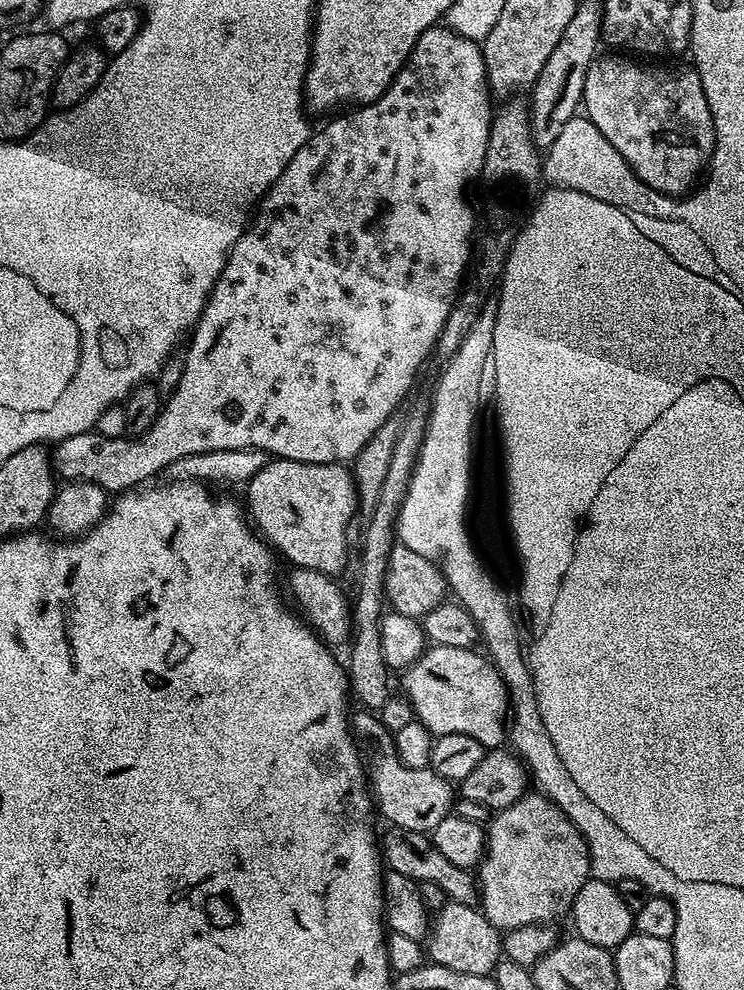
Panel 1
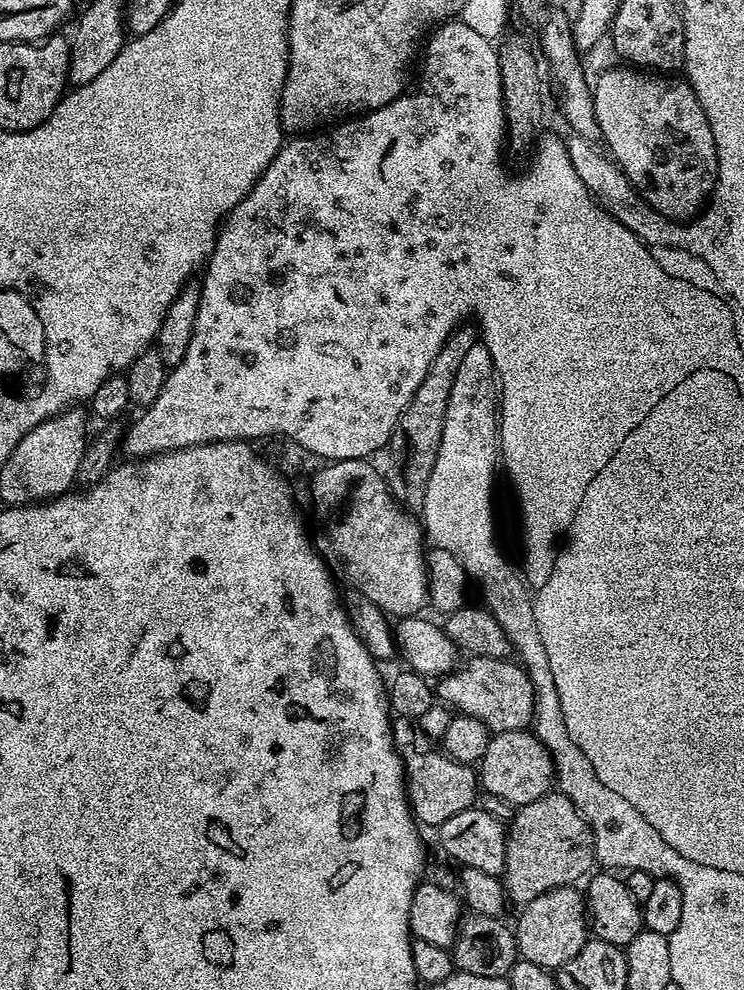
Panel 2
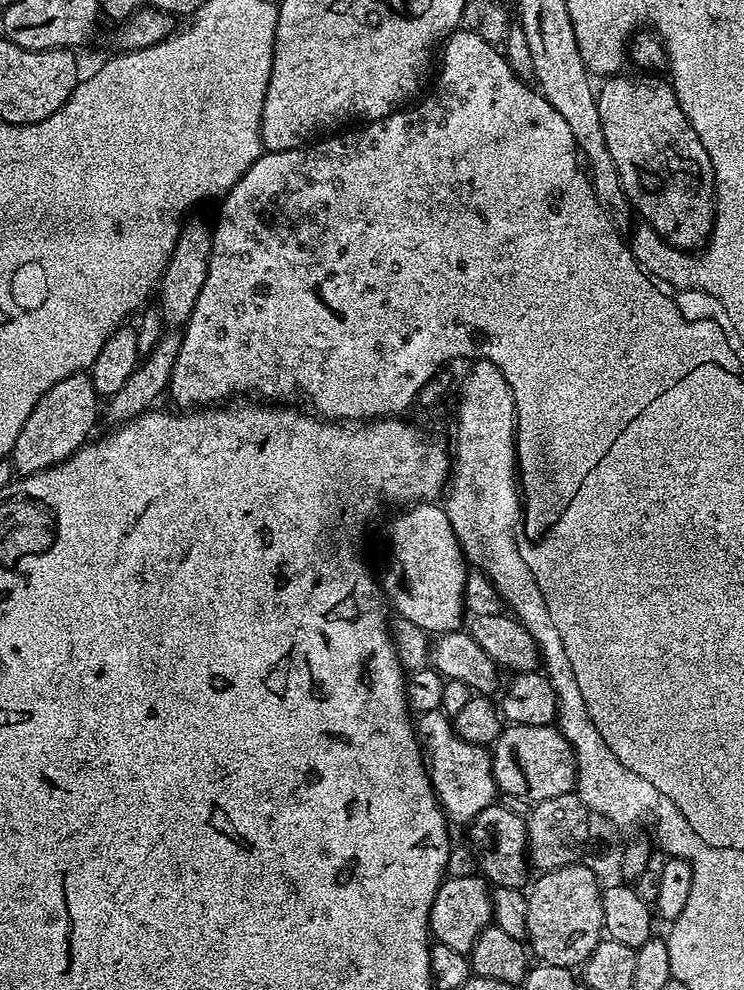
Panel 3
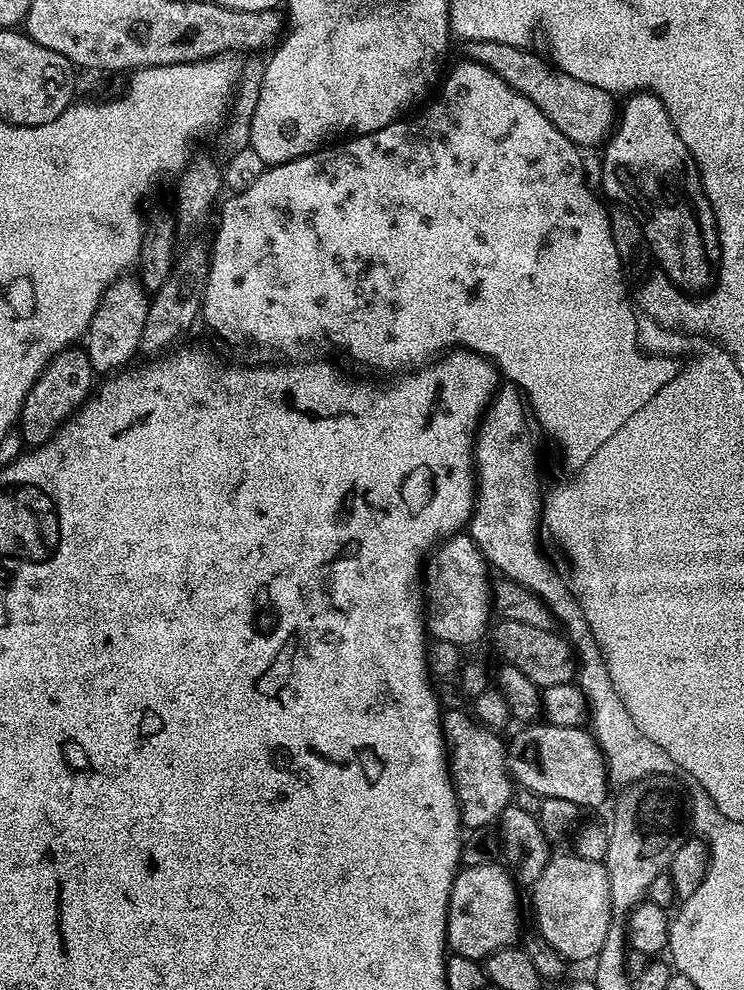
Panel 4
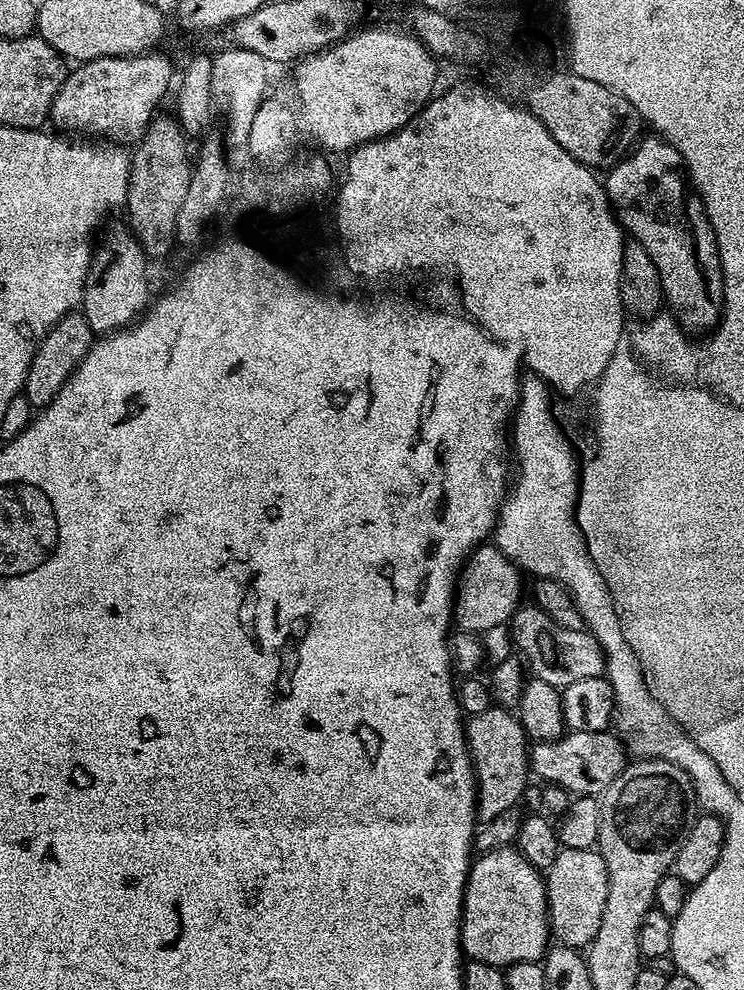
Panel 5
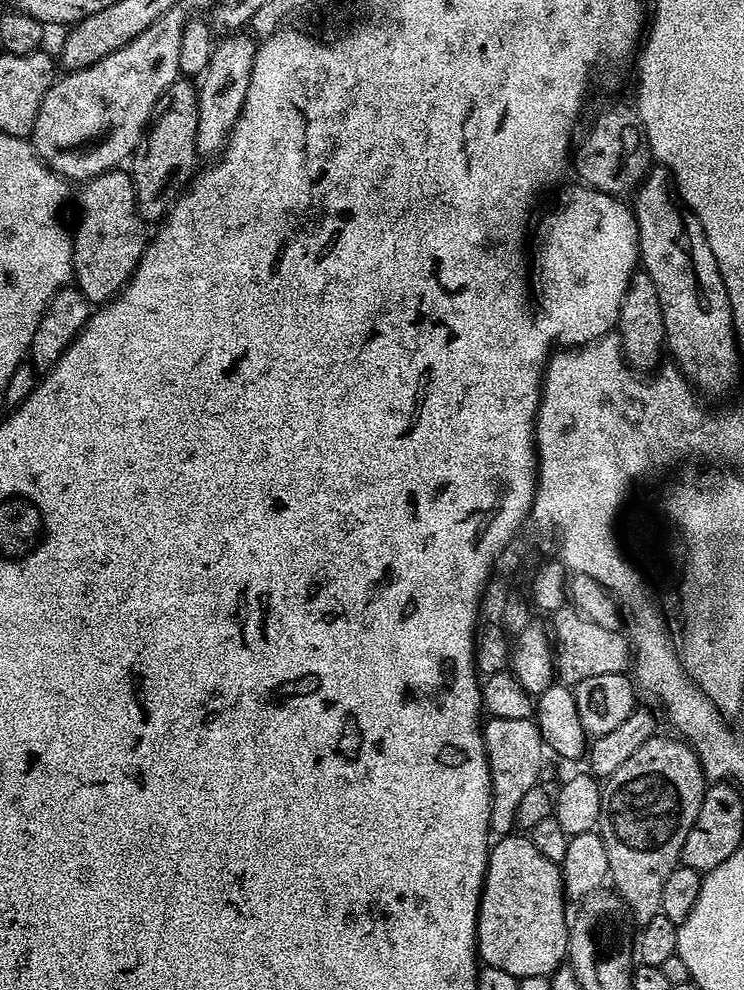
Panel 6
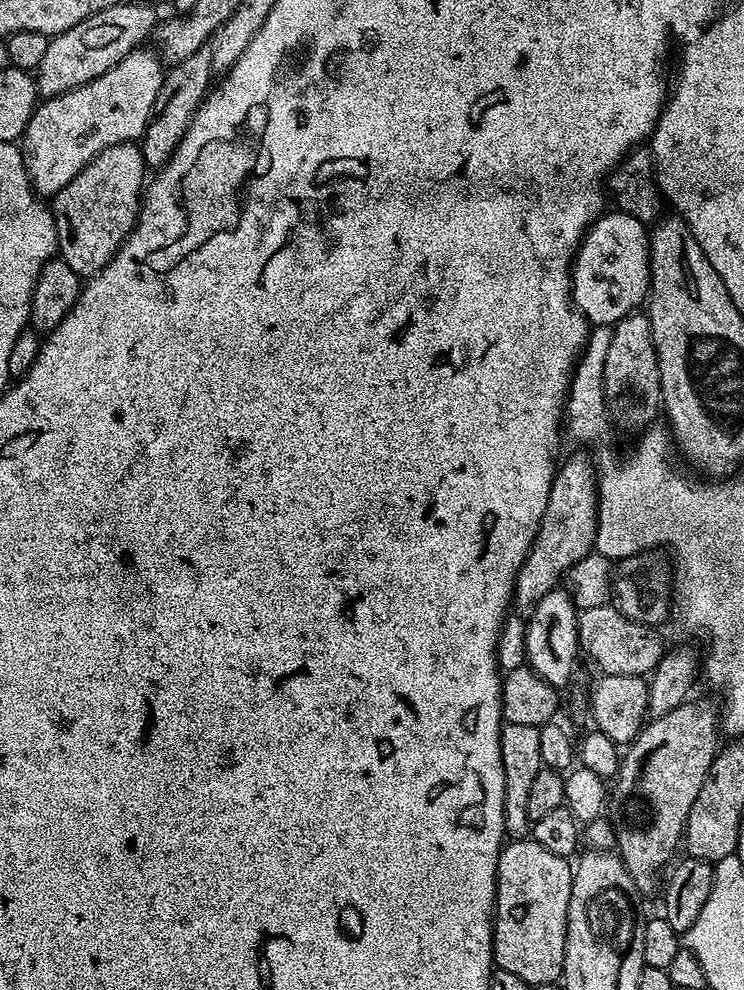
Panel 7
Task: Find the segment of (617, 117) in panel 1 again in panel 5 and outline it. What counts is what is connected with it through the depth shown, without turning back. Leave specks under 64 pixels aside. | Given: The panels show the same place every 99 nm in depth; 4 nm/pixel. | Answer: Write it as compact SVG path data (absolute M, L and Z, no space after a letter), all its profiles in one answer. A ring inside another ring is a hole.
M645 135L629 155L607 169L606 176L608 199L614 205L621 225L630 233L631 239L646 246L646 254L650 254L654 266L658 266L664 298L667 307L673 308L669 309L674 313L676 323L692 334L704 334L715 329L724 311L724 271L704 203L695 191L686 187L686 169L680 151L659 135Z

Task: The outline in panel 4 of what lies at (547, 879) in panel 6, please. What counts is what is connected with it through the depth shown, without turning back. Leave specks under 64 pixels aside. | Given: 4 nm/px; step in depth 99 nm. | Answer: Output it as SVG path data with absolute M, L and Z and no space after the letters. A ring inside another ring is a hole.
M503 863L461 867L450 890L447 947L455 955L481 962L494 954L494 950L513 947L522 936L520 896L516 891L518 885Z

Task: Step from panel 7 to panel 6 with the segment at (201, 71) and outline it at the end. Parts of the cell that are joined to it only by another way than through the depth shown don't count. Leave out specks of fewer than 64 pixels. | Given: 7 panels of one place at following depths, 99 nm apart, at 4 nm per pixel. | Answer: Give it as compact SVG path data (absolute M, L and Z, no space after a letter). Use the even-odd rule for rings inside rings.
M176 79L155 103L143 136L130 157L128 170L136 190L136 204L141 219L146 222L158 222L167 215L166 193L185 185L195 171L194 162L198 160L197 91L191 79Z

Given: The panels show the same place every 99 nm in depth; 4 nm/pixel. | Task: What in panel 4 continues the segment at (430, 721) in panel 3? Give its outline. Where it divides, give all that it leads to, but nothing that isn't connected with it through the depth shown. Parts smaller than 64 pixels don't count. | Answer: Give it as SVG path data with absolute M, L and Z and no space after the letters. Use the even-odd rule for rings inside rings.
M467 707L452 708L443 713L444 742L452 785L460 807L460 823L465 829L488 828L500 819L502 810L513 803L514 781L508 770L506 740L499 731L481 724Z

